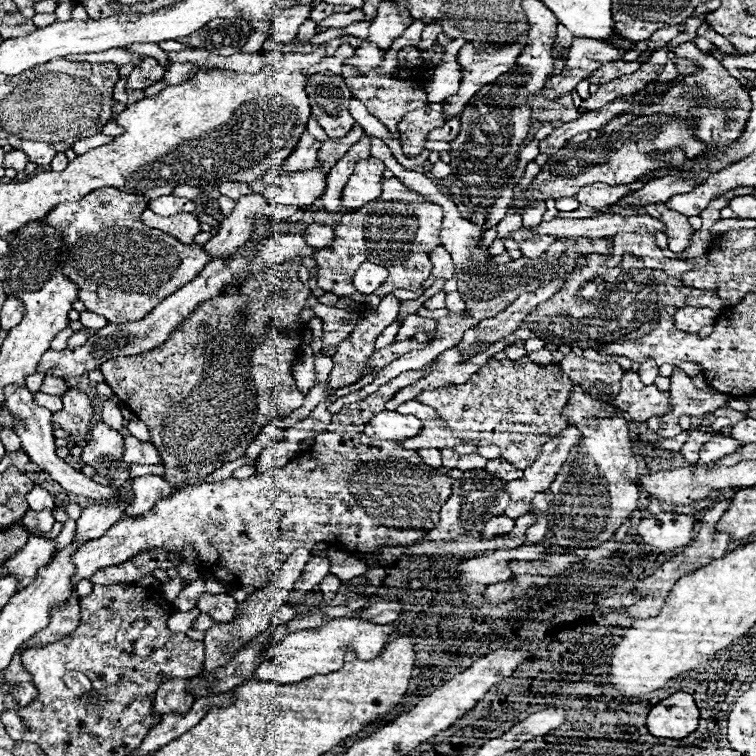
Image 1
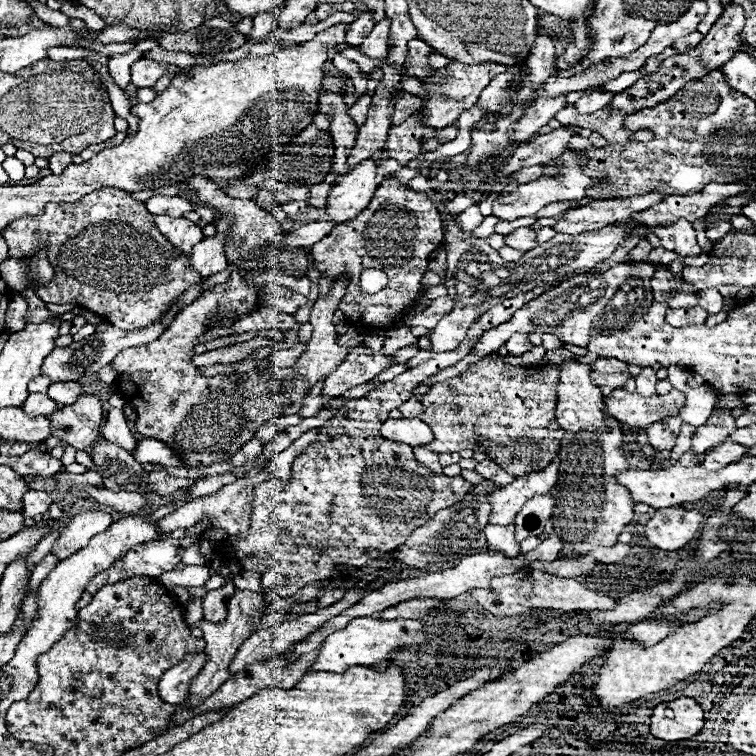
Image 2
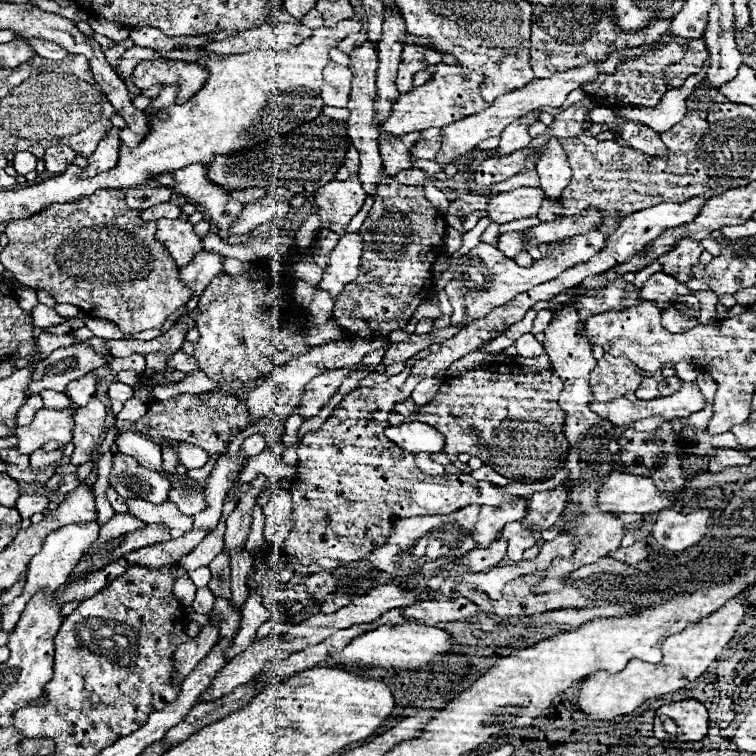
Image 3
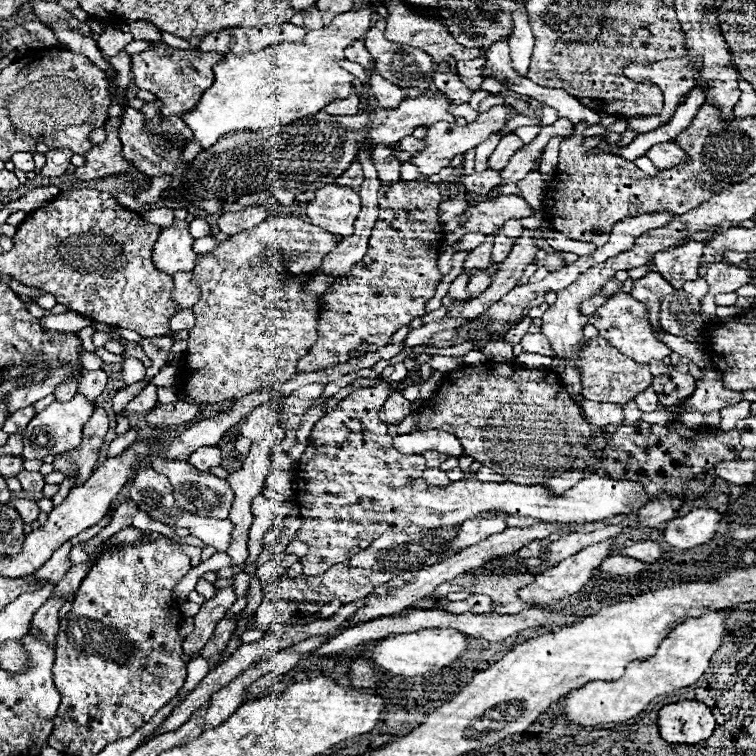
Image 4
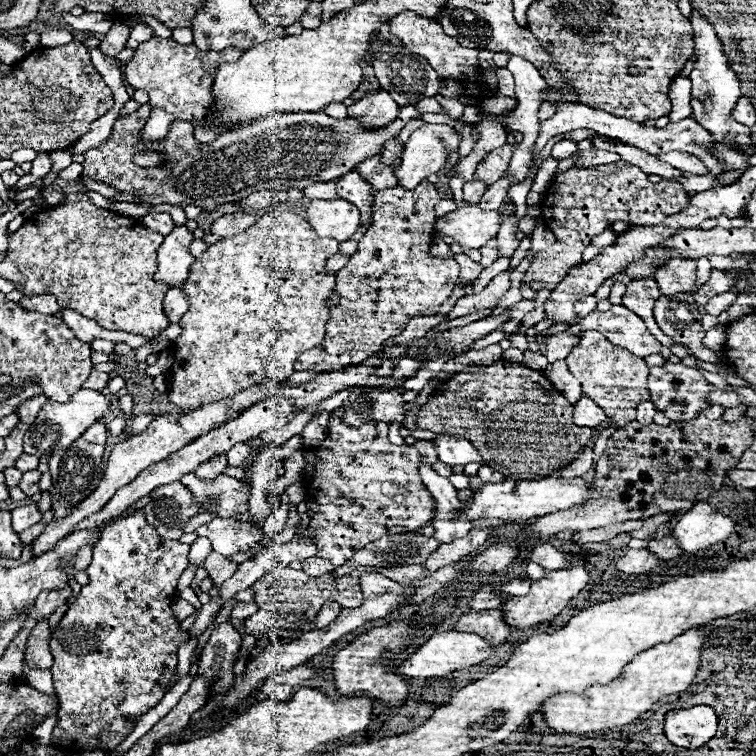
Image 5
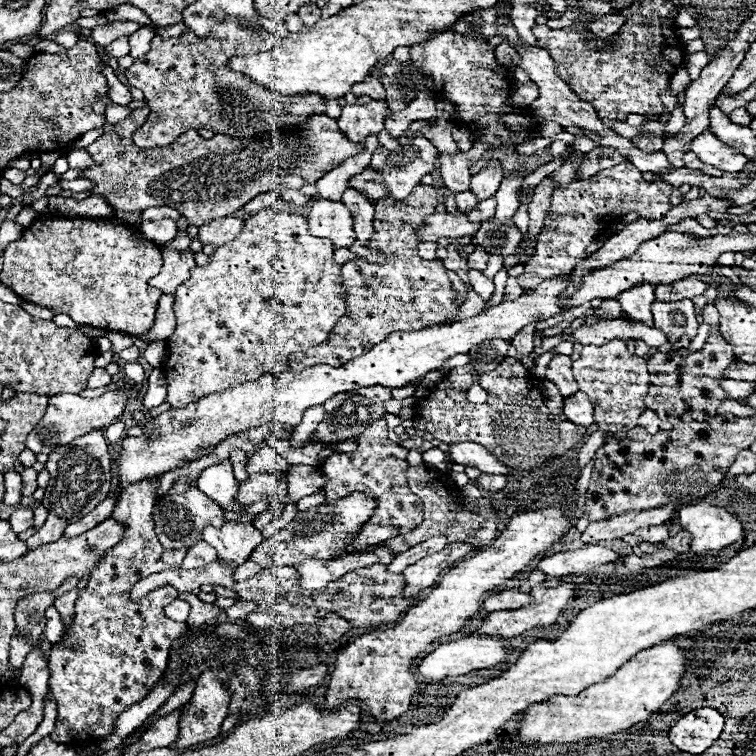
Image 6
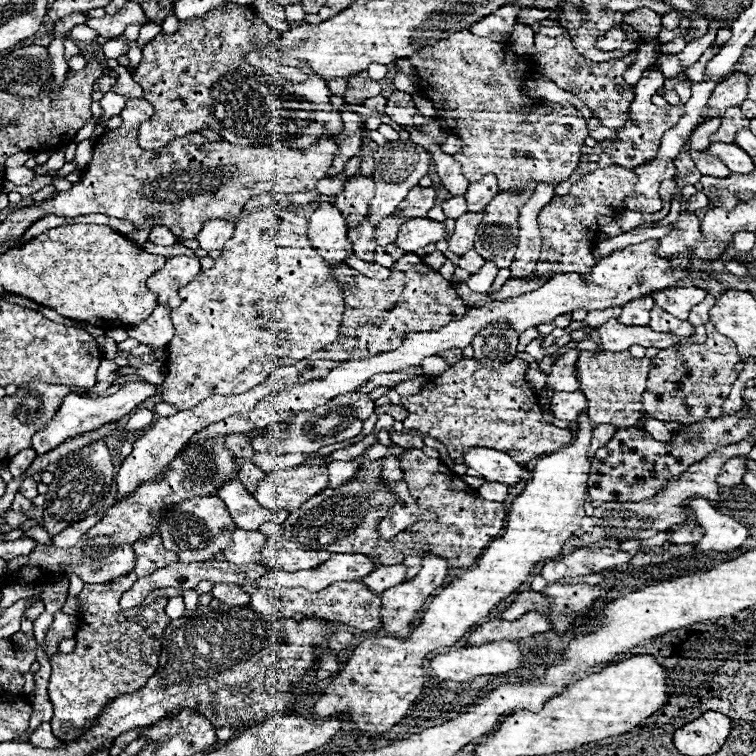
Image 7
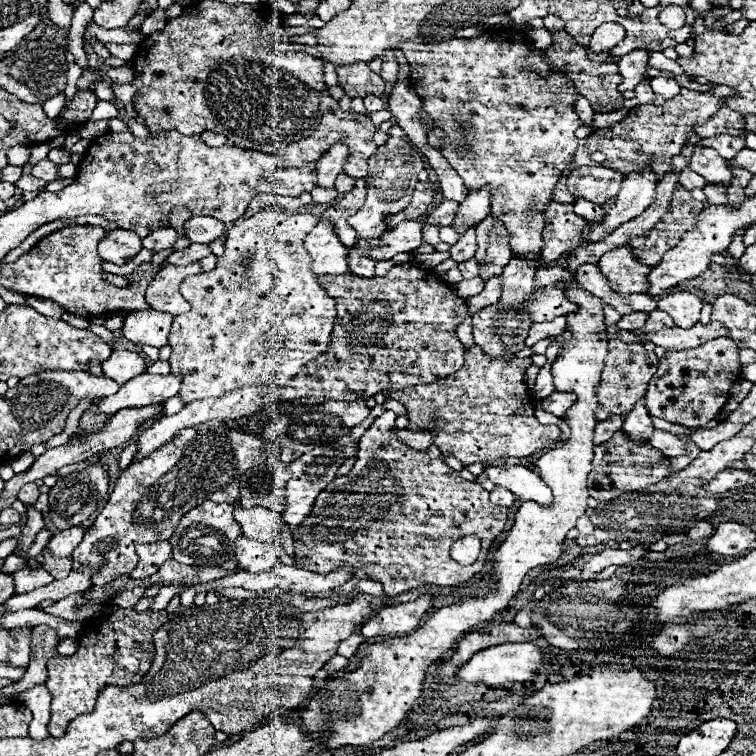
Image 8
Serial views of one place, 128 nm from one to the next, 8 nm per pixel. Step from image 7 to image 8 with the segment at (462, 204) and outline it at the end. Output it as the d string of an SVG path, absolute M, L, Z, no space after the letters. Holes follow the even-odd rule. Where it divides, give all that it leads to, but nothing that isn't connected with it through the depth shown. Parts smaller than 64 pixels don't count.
M444 200L430 216L428 222L436 224L436 226L450 226L454 222L454 214L458 212L458 202L454 200Z

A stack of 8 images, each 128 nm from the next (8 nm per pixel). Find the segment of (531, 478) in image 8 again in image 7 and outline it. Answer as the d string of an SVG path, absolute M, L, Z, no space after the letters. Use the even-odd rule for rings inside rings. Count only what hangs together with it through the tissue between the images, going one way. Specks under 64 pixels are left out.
M470 448L462 454L462 460L468 468L474 468L488 482L502 482L508 486L528 480L530 472L514 462L508 454L492 448Z

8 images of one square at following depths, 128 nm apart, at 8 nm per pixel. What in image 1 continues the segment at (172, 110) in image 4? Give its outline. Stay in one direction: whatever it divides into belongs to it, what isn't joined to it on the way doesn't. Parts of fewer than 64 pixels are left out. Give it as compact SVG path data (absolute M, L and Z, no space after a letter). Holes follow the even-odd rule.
M144 58L134 70L126 76L126 90L144 90L158 82L164 76L164 66L160 66L154 58Z

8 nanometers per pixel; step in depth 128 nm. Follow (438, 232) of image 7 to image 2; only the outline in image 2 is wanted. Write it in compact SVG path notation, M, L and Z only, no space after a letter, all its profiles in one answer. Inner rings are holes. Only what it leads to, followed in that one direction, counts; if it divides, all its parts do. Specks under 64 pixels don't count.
M566 150L560 158L556 158L556 166L560 168L560 174L558 176L540 176L532 182L526 182L526 184L520 184L514 192L498 198L494 202L494 216L498 216L500 220L516 220L516 218L524 218L524 216L534 216L538 210L542 210L546 204L552 204L552 202L562 202L562 200L580 200L584 196L584 192L590 188L590 186L596 186L598 180L596 178L590 178L586 174L582 174L582 166L578 166L576 160L582 158L582 152L574 152L574 150Z

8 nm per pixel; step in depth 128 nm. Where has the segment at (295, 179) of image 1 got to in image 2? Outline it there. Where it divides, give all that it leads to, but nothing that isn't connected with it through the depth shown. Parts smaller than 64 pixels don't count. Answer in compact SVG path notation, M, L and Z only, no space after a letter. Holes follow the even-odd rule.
M290 184L288 188L284 190L278 190L278 202L290 202L290 200L308 200L310 196L310 188L308 186L296 186L296 184Z

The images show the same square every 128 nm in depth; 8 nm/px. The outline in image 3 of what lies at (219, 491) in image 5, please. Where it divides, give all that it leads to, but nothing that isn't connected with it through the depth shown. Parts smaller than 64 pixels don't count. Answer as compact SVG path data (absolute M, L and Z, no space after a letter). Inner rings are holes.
M118 430L114 436L114 444L118 448L118 452L136 458L142 466L160 472L162 470L162 448L146 438L142 438L136 432L130 430ZM182 480L172 482L170 502L174 502L178 506L178 510L188 516L206 508L206 502L202 498L202 486L194 486L194 482L192 484L186 484Z

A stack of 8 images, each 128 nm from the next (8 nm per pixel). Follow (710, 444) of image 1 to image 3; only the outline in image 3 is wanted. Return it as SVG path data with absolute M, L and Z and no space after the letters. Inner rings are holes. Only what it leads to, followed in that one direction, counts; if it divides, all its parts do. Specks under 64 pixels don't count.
M718 448L718 450L716 450L716 456L710 458L708 470L710 470L710 472L722 472L724 468L730 468L730 466L746 466L748 462L752 462L752 458L746 456L744 450Z

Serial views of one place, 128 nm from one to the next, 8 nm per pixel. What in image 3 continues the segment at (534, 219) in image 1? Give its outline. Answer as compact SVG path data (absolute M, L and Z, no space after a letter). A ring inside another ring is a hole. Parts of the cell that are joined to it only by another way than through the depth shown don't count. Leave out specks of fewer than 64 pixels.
M506 232L500 236L498 250L502 250L508 258L514 258L520 250L524 248L524 238L522 232Z

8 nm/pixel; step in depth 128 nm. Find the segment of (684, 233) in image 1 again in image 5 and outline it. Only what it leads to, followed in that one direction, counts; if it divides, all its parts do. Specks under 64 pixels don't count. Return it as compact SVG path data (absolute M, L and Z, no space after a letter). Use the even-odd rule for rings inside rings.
M670 258L654 274L662 294L692 292L696 284L696 260L692 258Z

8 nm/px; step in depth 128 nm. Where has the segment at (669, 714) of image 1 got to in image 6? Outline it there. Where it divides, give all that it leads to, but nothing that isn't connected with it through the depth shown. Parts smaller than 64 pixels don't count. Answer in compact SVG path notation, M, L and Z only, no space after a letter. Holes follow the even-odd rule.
M698 708L676 720L676 724L668 732L668 738L682 752L702 754L720 738L722 726L724 716L718 710Z

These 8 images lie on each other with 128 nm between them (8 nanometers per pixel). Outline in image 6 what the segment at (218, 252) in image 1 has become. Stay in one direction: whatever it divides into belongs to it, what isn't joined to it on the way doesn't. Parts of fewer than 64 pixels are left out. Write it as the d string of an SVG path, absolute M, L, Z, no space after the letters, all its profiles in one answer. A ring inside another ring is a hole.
M162 294L160 302L158 302L158 310L156 310L156 322L154 328L146 334L146 338L142 338L144 342L152 342L152 340L168 340L176 328L176 316L174 316L174 296L172 294Z

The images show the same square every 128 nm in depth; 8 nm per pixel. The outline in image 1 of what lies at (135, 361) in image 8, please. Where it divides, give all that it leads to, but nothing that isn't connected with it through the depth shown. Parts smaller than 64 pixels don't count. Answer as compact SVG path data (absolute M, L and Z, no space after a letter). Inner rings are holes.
M46 376L42 386L40 386L40 392L44 394L54 394L54 396L62 396L66 392L66 382L62 378L56 378L56 376Z

